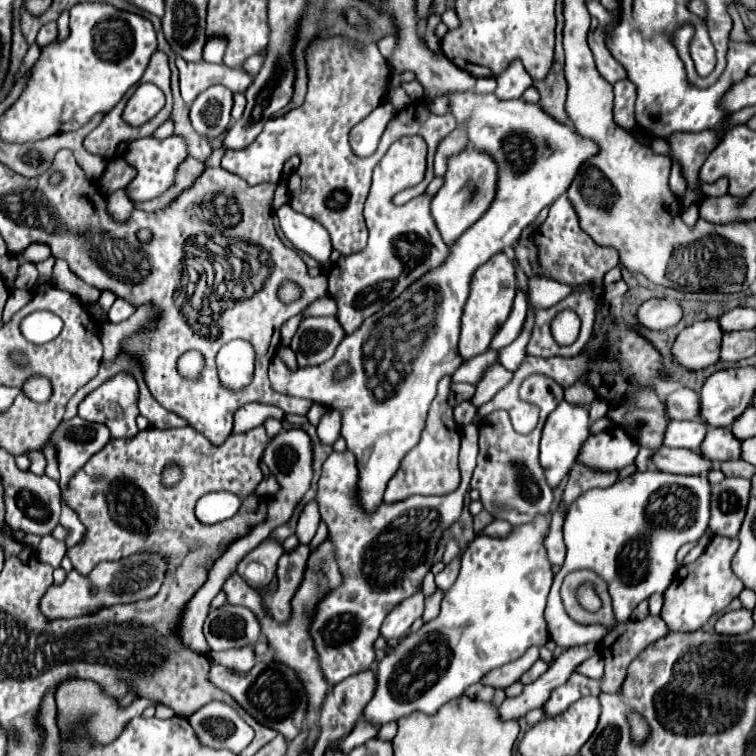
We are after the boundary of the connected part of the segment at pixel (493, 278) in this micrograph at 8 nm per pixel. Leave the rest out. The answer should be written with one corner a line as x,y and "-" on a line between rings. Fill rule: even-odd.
505,252
495,254
487,264
483,264
473,276
471,296
467,300
467,308
463,312
461,324
461,340
459,340
459,354
463,360
475,358
485,354
491,346
493,336
499,332
503,322
509,318
513,310
513,300
517,294
517,280
515,280
515,266
507,258

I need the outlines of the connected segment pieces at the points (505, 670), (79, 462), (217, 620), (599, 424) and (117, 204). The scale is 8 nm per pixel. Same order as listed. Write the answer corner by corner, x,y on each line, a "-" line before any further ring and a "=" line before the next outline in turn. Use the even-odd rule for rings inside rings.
531,646
519,660
505,664
503,668
495,668
487,676
483,676
481,684
493,686
493,688
507,688
513,682
517,682
521,678
521,674
527,672
537,660
539,660
539,646
=
79,416
61,422
49,441
59,450
60,488
65,488
67,480
109,440
111,432
105,424
87,422
=
223,604
221,608
213,608
205,620
203,626
203,634
207,638
207,644
211,650
229,650
229,648
241,648
245,644
255,644
259,640
261,634
261,626
257,616
243,608
243,606
235,606
235,604
=
609,418
597,420
589,428
589,438
585,440
579,460
591,468
621,470
631,464
639,452
639,444
627,436
623,430
613,430
=
117,190
113,192
109,198
107,198
107,212
119,222
119,220
127,220
127,216
131,216
131,212
135,210
131,206
131,200
127,200
127,194
123,190

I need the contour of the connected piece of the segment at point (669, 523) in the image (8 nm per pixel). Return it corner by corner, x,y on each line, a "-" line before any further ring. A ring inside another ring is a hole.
645,470
635,472
623,480
617,480
609,488
591,488
583,492
571,506
565,516
565,546
567,546
567,558
563,568
553,580
547,608
545,608
545,620
549,626
549,634
553,642
561,648
571,648
575,644
587,644
587,642
599,642
607,628
601,624
579,624
569,618
566,613
563,600
559,596
565,574
573,570
593,570
597,572
609,586
609,594
613,600
613,612
619,622
627,620
635,606
643,600
647,600
655,592
663,592
673,576
677,574
679,566
675,560
677,550
687,542
697,542
703,532
709,526
709,506
711,506
711,484
707,476
679,476
679,474
667,474
661,470

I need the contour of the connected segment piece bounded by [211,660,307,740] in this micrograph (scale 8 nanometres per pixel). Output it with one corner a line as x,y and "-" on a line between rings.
257,662
249,672
233,672
225,666
215,664
211,668
211,682
221,690
229,692
257,722
281,732
285,740
293,740
307,716
307,692
295,670
291,670
283,662

